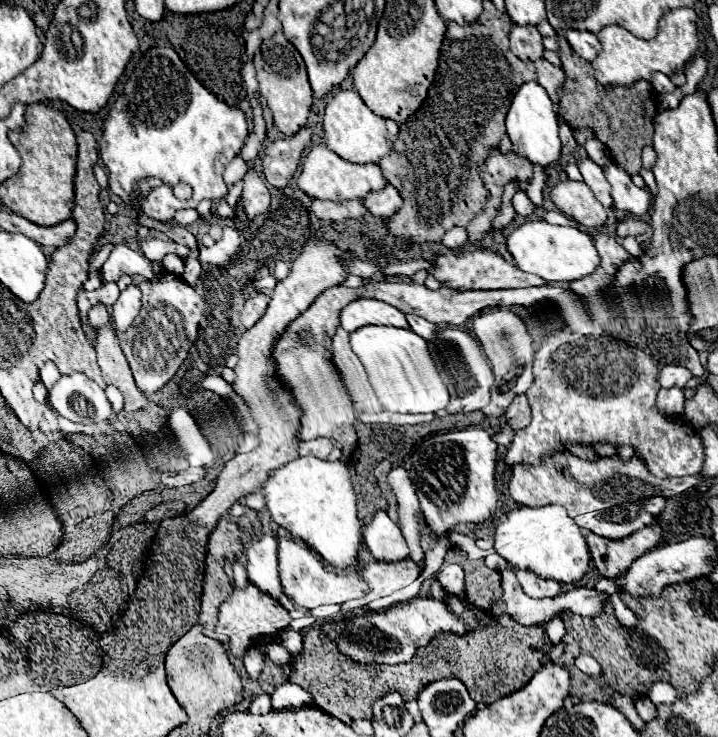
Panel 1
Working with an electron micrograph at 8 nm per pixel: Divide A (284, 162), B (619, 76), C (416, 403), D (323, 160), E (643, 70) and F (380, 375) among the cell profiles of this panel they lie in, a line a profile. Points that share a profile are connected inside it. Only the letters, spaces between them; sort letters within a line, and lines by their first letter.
A
B E
C F
D

